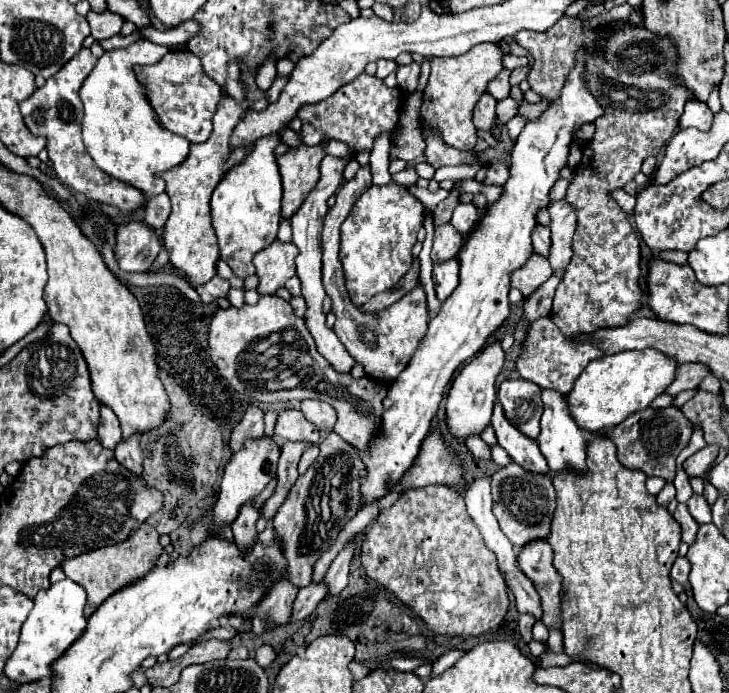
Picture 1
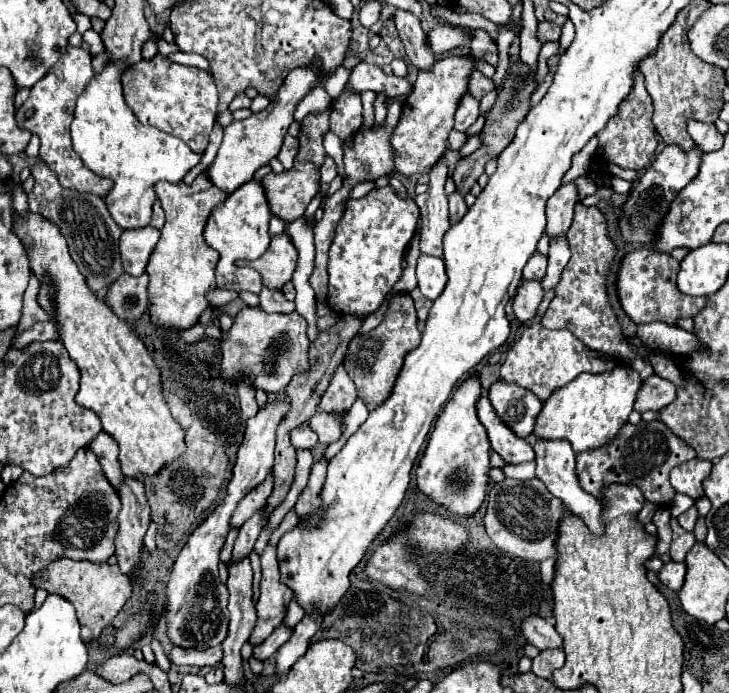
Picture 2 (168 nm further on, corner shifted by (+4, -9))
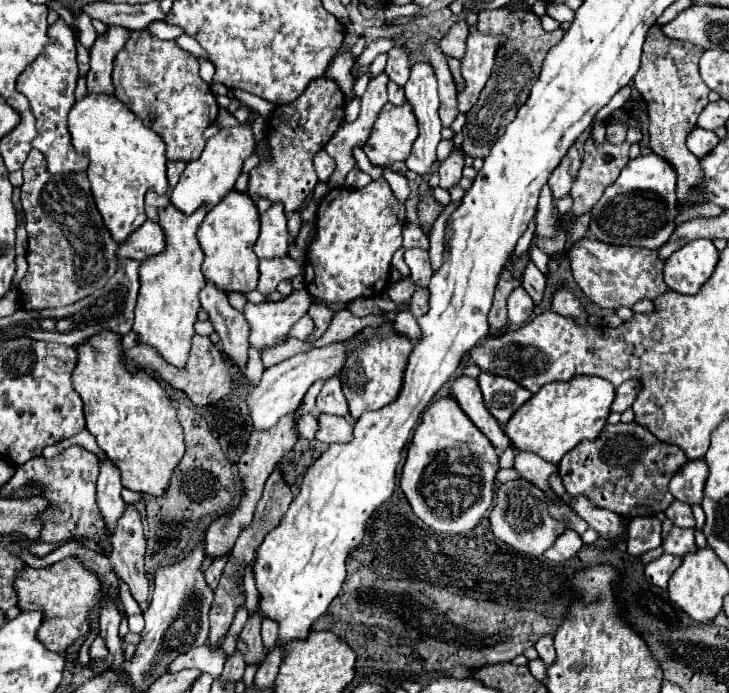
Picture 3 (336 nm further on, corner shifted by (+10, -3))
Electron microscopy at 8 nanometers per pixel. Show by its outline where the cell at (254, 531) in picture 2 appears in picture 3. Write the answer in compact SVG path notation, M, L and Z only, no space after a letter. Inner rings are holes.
M220 557L220 559L214 559L212 561L212 565L204 571L204 577L206 577L206 583L208 583L208 587L216 587L218 585L218 579L220 579L220 573L222 573L222 567L226 565L226 559L228 557Z

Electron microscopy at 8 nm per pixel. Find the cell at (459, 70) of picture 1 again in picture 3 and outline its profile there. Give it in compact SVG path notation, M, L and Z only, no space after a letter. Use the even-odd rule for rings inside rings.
M386 103L378 113L378 119L372 125L368 141L362 145L362 151L372 165L386 167L394 161L406 161L416 141L418 127L416 117L408 103L396 107Z

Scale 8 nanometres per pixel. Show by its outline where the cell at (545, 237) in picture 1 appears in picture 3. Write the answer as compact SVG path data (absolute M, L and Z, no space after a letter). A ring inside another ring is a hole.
M528 263L524 269L524 279L522 279L522 287L526 289L526 293L532 297L534 305L542 303L544 297L544 289L546 289L546 277L536 269L534 263Z

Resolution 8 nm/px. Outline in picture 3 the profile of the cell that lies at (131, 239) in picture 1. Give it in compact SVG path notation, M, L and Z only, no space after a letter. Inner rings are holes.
M146 221L140 229L132 233L132 237L128 237L128 241L120 245L118 257L144 261L148 257L160 255L164 247L166 247L166 239L164 239L162 227L154 221Z

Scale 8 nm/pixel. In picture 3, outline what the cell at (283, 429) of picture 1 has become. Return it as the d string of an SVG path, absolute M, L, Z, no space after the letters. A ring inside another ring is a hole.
M306 413L298 419L298 433L304 439L314 439L318 431L318 413Z

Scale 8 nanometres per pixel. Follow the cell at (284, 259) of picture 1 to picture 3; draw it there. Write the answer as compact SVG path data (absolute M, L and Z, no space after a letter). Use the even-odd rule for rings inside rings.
M272 205L268 211L260 215L260 237L254 245L254 253L258 257L284 257L288 249L290 237L286 229L286 215L282 205Z

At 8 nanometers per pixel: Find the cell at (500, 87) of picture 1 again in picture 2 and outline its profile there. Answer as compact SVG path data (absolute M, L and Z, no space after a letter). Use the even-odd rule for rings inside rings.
M474 71L474 73L470 75L470 95L472 95L474 99L480 101L486 93L490 93L490 91L494 91L494 89L496 89L494 81L488 79L488 77L484 77L480 71Z

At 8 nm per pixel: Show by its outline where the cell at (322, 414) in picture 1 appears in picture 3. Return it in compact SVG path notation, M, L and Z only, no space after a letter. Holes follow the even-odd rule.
M318 415L320 431L316 433L316 439L330 445L330 443L348 443L352 441L352 429L354 425L346 417L336 415Z

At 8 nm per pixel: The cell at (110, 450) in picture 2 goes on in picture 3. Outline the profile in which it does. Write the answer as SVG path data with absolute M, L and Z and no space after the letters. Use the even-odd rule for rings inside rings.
M106 457L100 461L100 477L98 477L98 507L104 519L104 525L108 525L108 533L112 535L116 529L118 519L122 517L126 503L120 497L122 483L120 483L120 471L112 467L112 461Z

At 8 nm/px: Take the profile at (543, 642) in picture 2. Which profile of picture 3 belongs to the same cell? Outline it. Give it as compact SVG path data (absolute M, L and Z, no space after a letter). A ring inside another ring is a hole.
M550 635L542 637L534 647L536 647L540 659L544 661L544 667L548 669L548 667L556 661L556 651L554 651L554 645L552 645L552 637L550 637Z

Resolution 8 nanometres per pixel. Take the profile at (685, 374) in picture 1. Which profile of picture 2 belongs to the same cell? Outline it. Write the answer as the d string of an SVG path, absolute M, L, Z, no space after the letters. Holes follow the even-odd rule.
M652 375L648 379L644 379L644 385L638 393L636 405L634 409L644 413L644 411L660 411L662 407L670 405L670 401L674 401L676 397L676 385L670 383L668 379L662 379L660 375Z

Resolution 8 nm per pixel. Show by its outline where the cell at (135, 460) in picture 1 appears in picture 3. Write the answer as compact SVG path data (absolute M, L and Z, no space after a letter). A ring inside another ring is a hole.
M126 505L124 517L118 521L116 533L112 539L112 555L110 563L120 579L124 579L130 587L132 597L136 599L142 613L148 609L148 579L144 575L144 551L146 551L146 537L142 533L142 519L140 513Z

